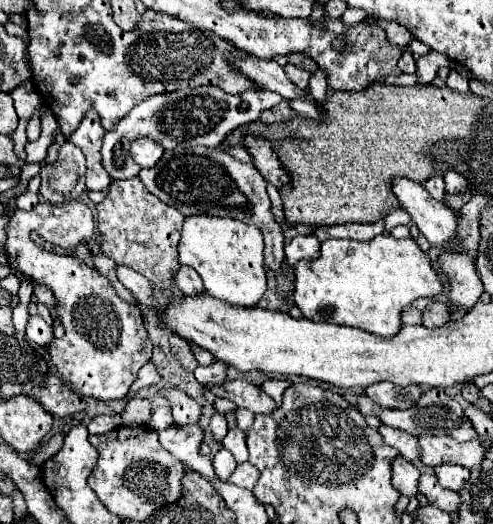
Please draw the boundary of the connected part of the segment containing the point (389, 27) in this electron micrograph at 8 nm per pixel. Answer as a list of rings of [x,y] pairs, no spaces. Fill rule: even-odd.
[[[372,17],[364,19],[364,23],[366,23],[366,25],[380,25],[380,29],[384,29],[384,33],[386,33],[386,41],[392,43],[392,45],[396,45],[396,47],[400,47],[400,49],[406,49],[406,47],[410,45],[410,41],[412,41],[408,29],[404,29],[404,27],[398,25],[398,23],[378,21],[378,19],[372,19]]]

